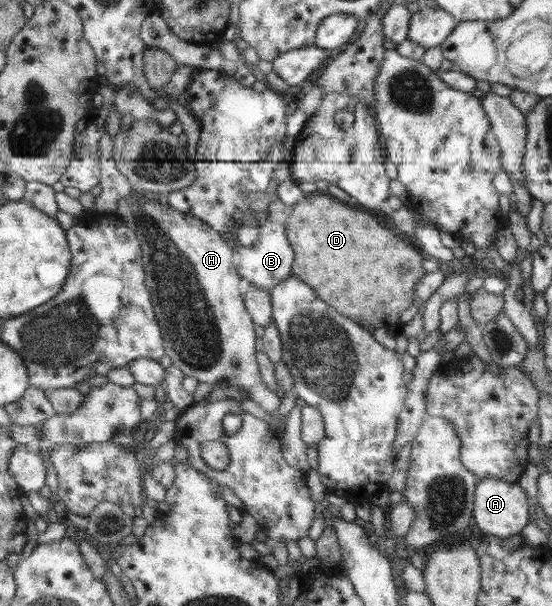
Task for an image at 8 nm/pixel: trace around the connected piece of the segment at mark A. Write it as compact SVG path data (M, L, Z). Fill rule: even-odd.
M489 477L478 480L472 499L472 516L475 527L483 535L488 534L497 538L507 538L519 534L528 522L527 507L529 504L526 496L517 482L507 483L502 479Z

